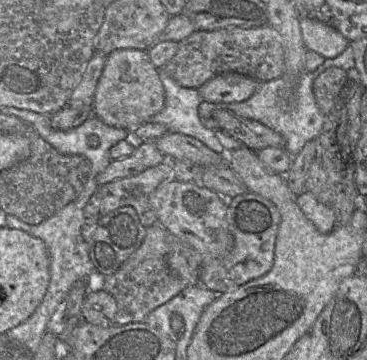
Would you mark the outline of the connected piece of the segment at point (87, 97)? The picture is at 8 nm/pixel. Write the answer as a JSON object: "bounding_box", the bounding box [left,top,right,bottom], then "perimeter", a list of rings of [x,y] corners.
{"bounding_box":[67,52,107,107],"perimeter":[[[94,52],[87,63],[81,79],[71,94],[67,105],[70,107],[93,106],[94,95],[99,78],[105,66],[107,56],[101,52]]]}

